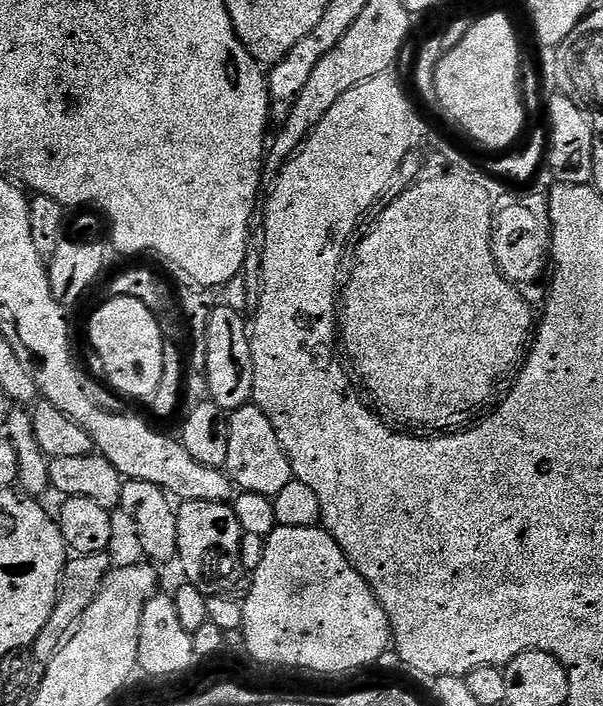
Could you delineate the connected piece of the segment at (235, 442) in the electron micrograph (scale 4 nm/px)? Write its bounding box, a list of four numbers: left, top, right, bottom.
[224,402,294,498]

